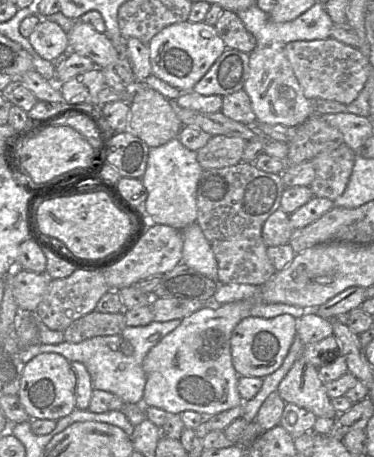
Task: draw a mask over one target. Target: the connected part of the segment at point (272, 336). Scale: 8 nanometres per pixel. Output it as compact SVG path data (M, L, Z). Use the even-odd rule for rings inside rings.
M290 314L273 318L249 316L242 319L231 336L233 366L239 376L264 378L280 368L294 341L297 319Z

